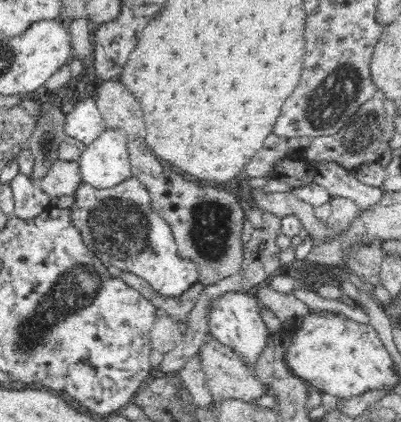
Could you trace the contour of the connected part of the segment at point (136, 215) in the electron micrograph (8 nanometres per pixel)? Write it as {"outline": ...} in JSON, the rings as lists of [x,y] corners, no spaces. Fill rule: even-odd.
{"outline":[[[84,181],[78,184],[78,188],[72,192],[72,196],[74,202],[68,208],[70,209],[70,221],[80,231],[84,245],[102,261],[102,265],[106,268],[108,266],[116,268],[112,264],[112,258],[128,260],[150,248],[150,240],[148,240],[150,222],[138,204],[124,200],[124,198],[106,198],[106,200],[98,202],[100,188],[94,188]]]}

